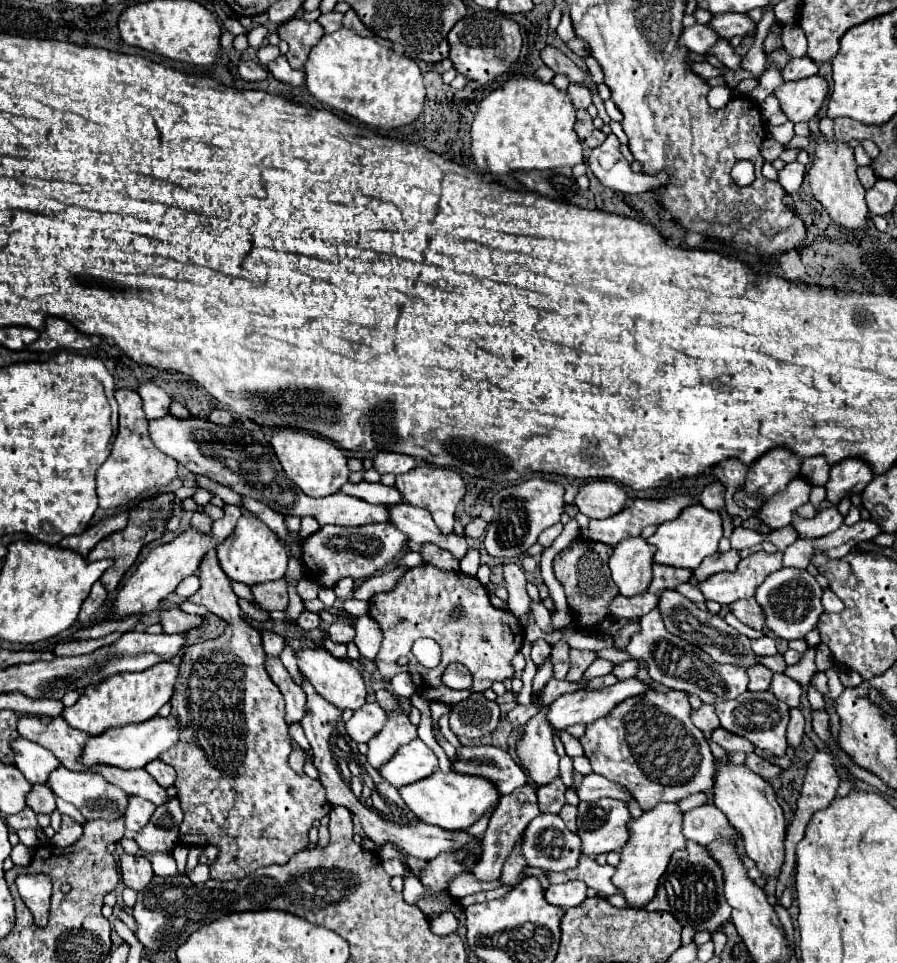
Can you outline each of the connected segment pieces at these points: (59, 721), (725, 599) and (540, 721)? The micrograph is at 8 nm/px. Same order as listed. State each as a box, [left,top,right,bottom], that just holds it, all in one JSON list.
[[18,716,88,770],[698,552,782,606],[516,708,558,786]]

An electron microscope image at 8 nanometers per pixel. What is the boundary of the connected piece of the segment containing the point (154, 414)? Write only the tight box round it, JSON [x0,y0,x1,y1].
[138,382,170,418]

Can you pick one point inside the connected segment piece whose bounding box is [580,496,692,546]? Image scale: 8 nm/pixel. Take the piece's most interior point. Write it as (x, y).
(638, 514)

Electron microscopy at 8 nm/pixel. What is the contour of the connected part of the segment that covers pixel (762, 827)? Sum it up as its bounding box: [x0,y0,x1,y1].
[712,758,786,878]

